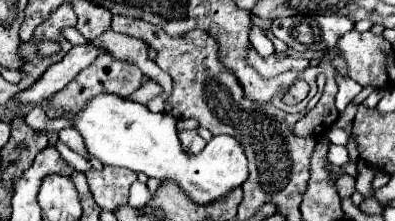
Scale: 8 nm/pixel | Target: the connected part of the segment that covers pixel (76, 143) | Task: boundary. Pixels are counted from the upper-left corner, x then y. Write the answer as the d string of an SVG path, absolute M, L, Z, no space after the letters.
M63 129L63 131L59 131L59 139L61 139L69 149L73 149L75 153L79 153L79 155L83 155L83 157L89 157L87 151L83 149L83 139L79 139L79 133L75 133L75 131L71 131L71 129Z

